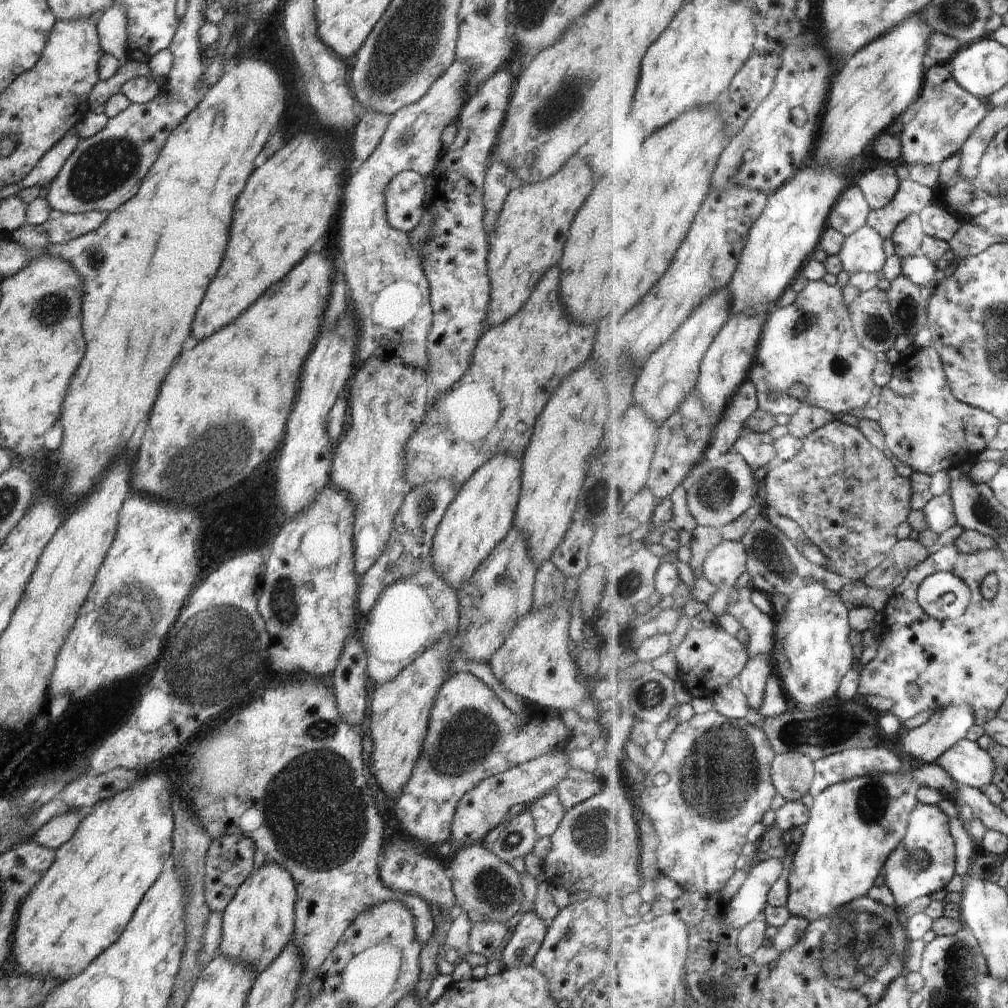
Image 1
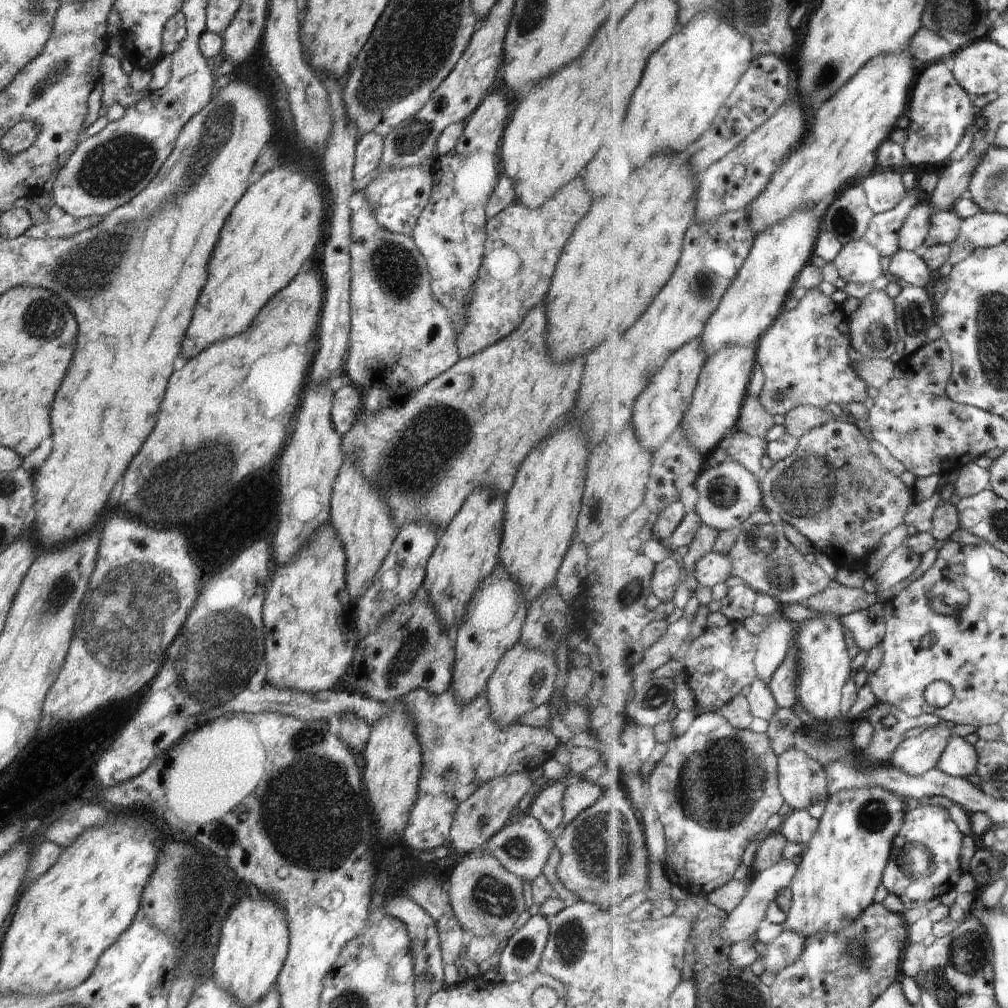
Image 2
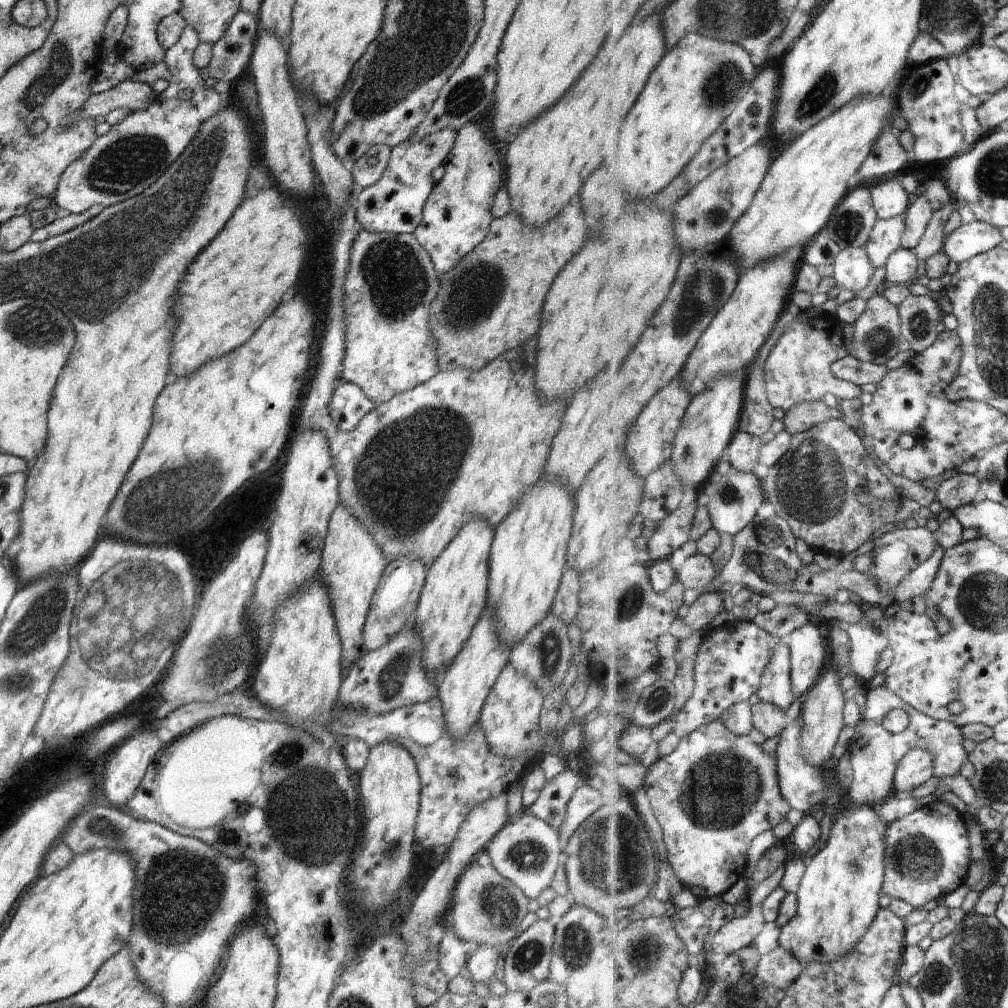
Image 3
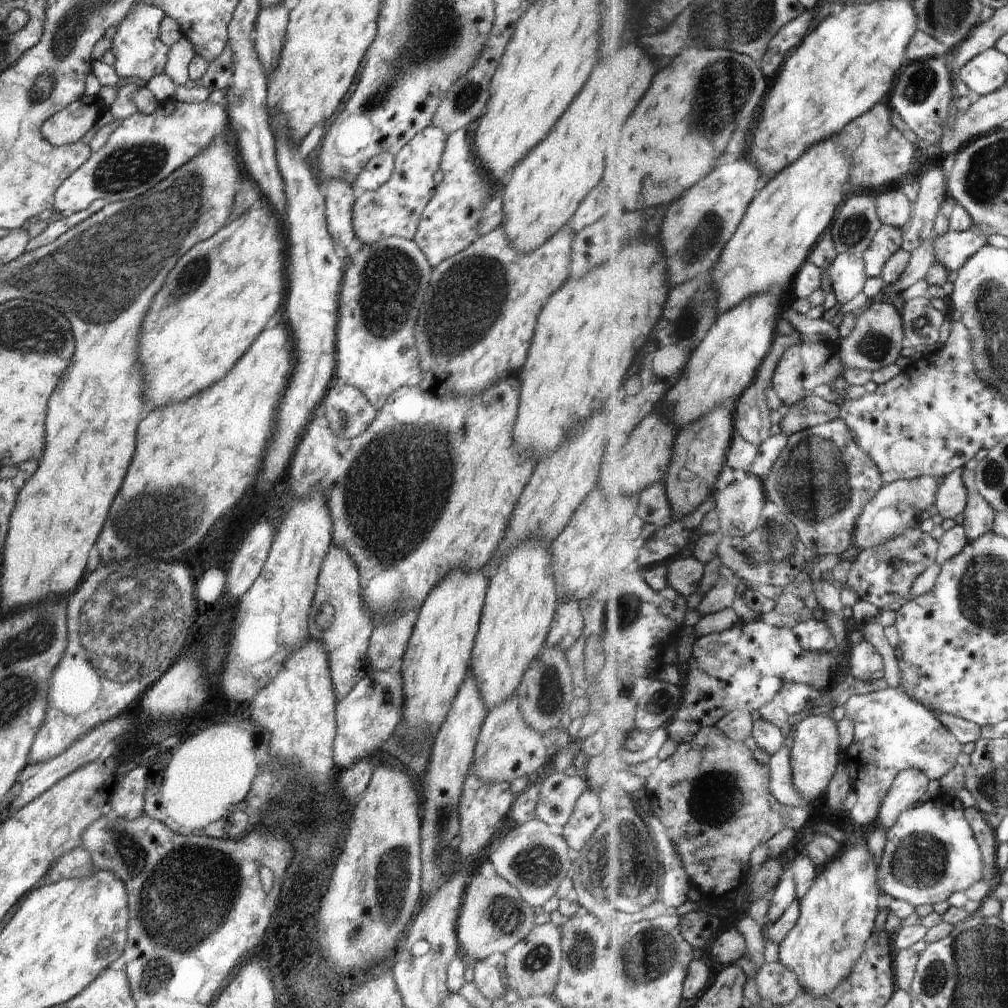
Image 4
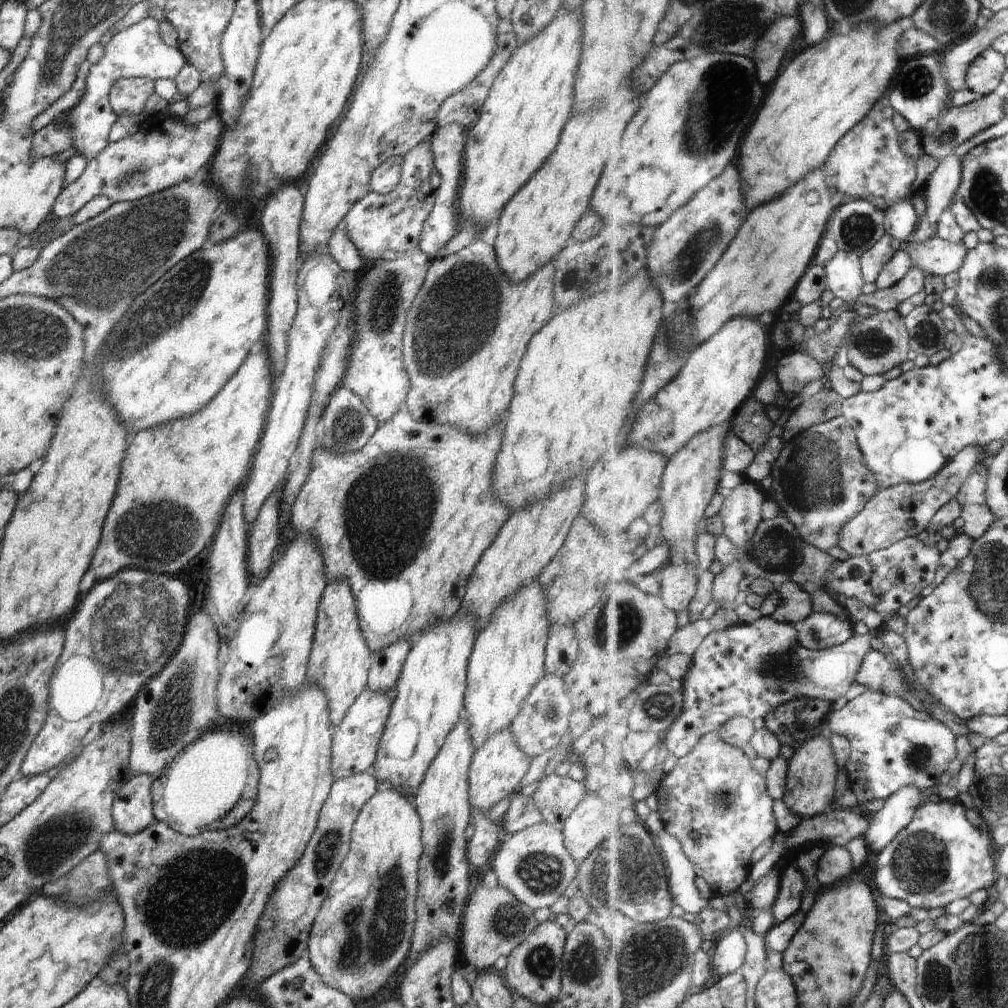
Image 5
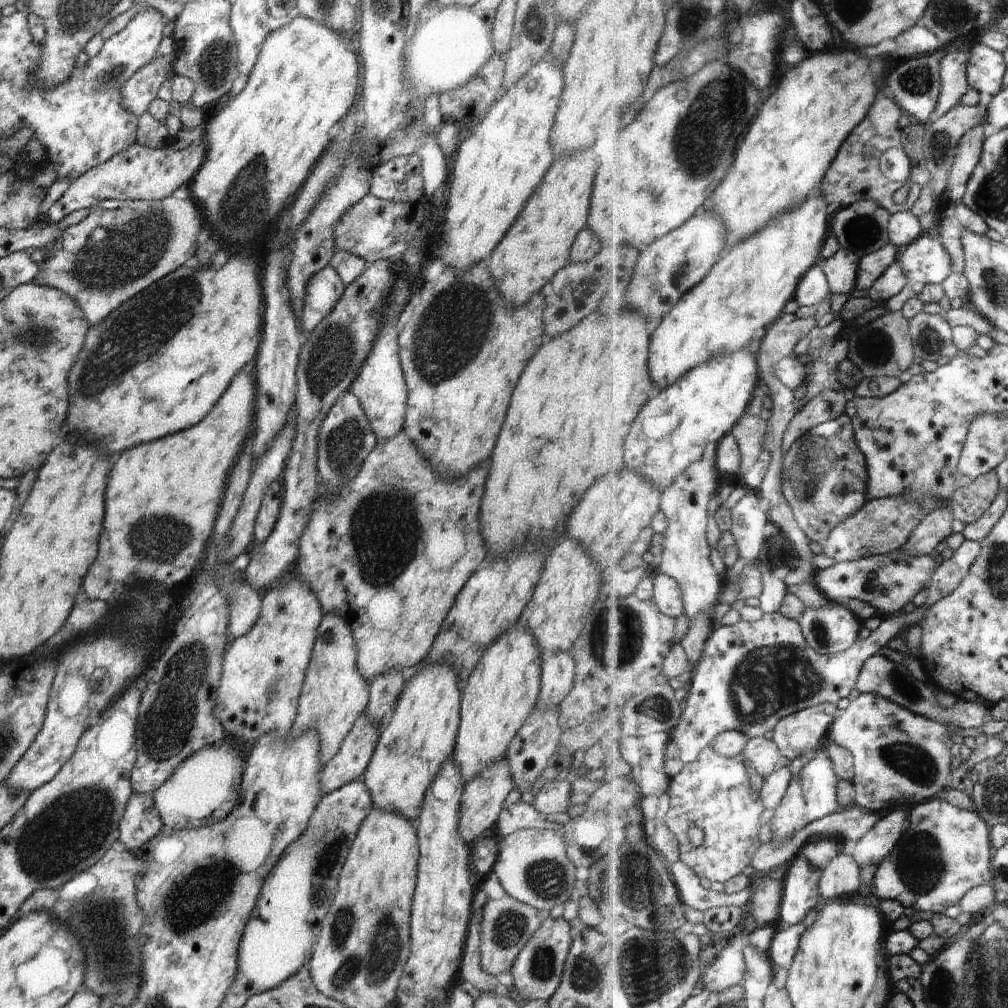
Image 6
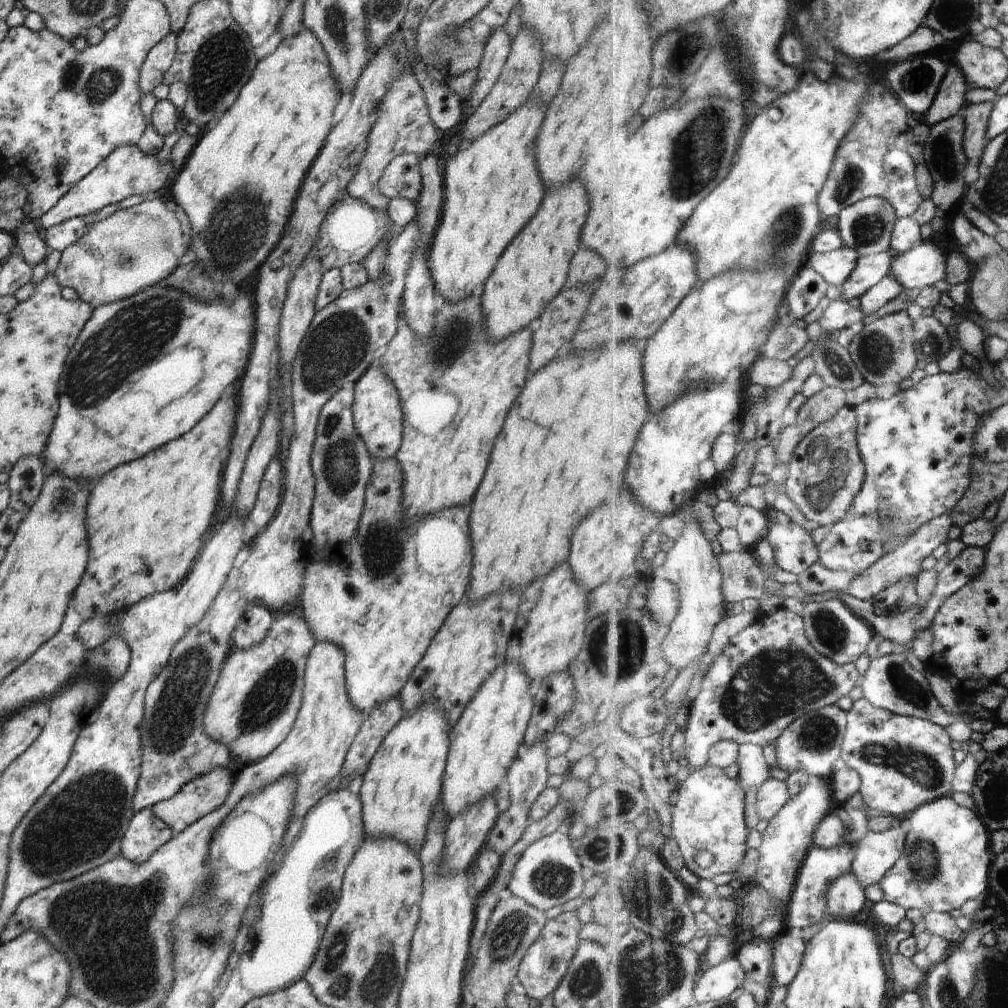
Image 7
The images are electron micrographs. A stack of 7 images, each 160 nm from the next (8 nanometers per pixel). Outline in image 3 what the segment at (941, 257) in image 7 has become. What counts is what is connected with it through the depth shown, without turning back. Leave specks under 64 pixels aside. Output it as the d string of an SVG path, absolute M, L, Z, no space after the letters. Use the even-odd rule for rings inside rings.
M982 221L963 224L947 238L945 249L955 263L972 260L1002 244L1004 236L999 228Z

